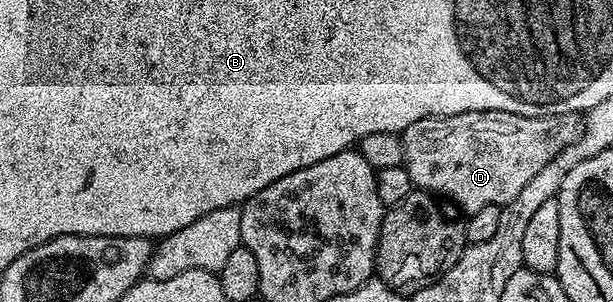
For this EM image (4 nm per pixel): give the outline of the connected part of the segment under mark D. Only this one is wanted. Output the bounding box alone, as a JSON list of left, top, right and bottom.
[400,112,582,214]

